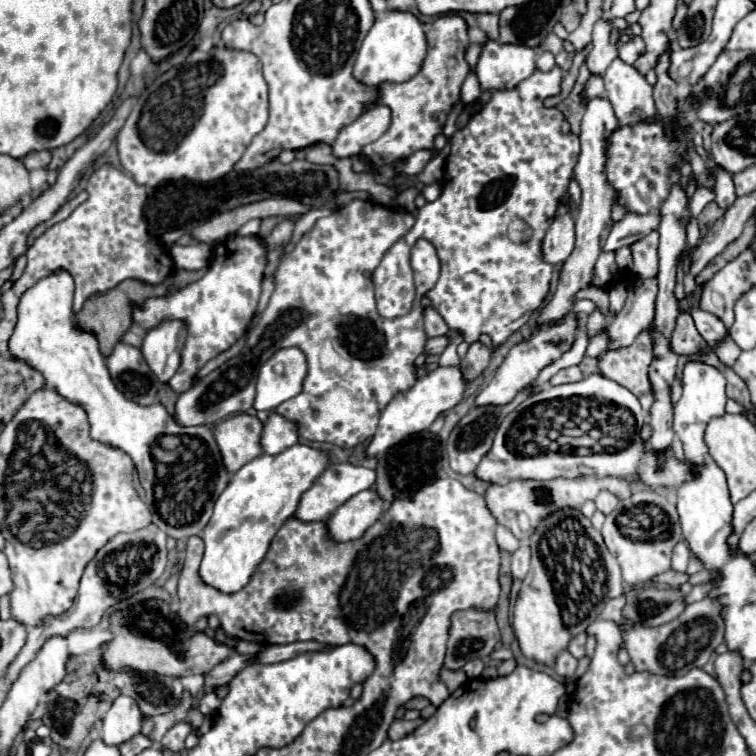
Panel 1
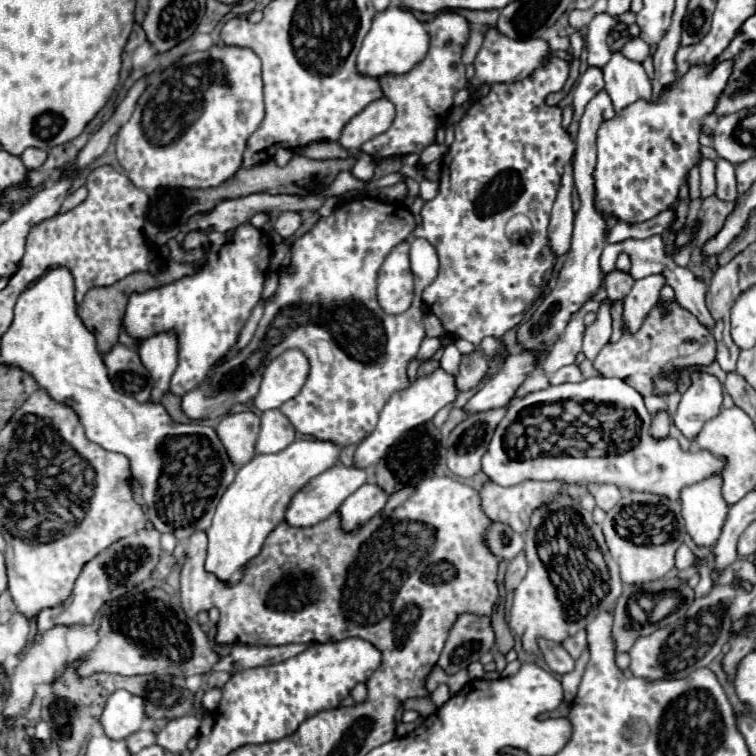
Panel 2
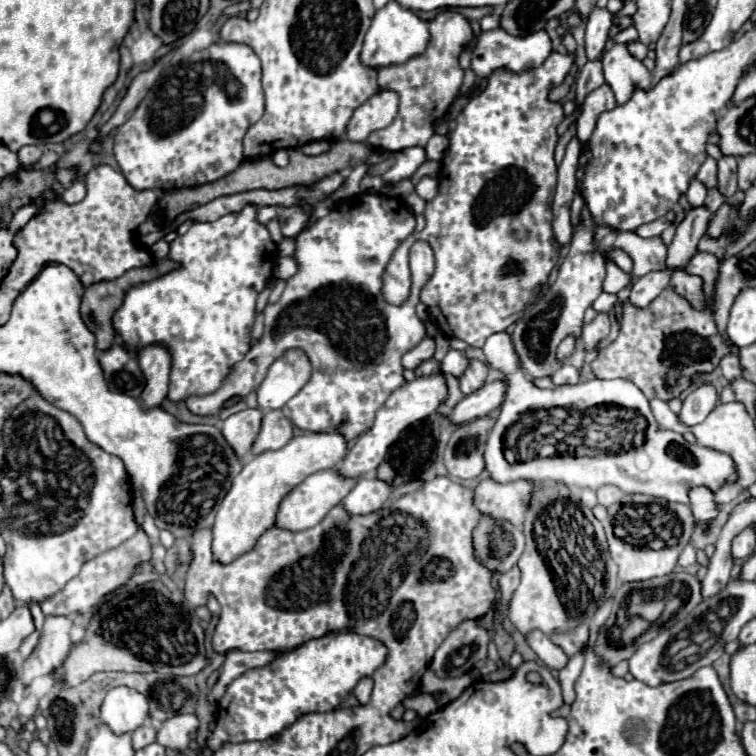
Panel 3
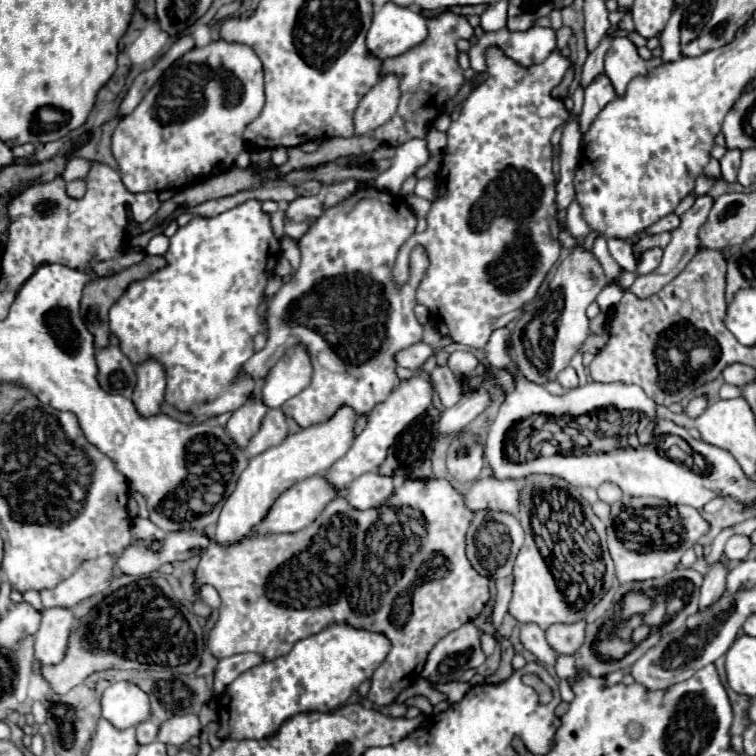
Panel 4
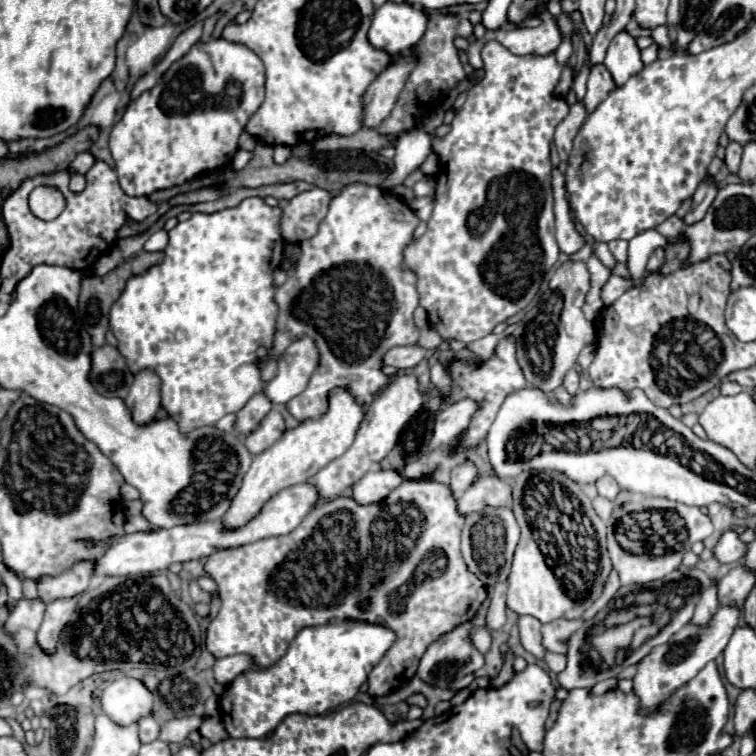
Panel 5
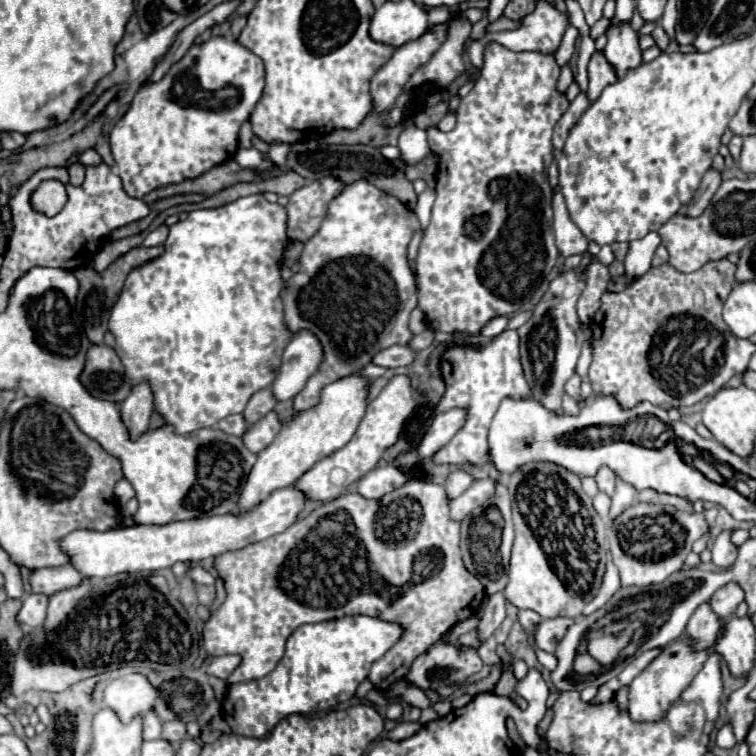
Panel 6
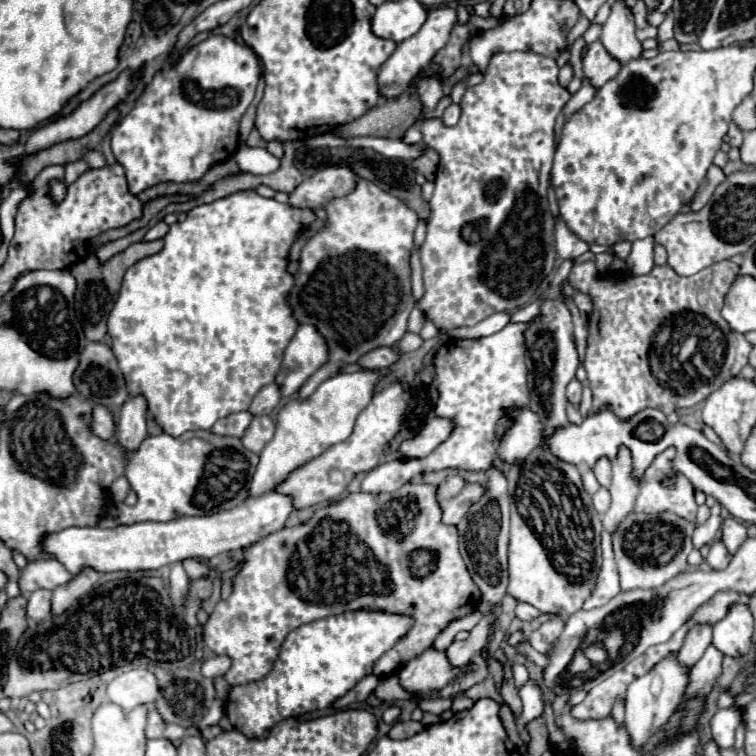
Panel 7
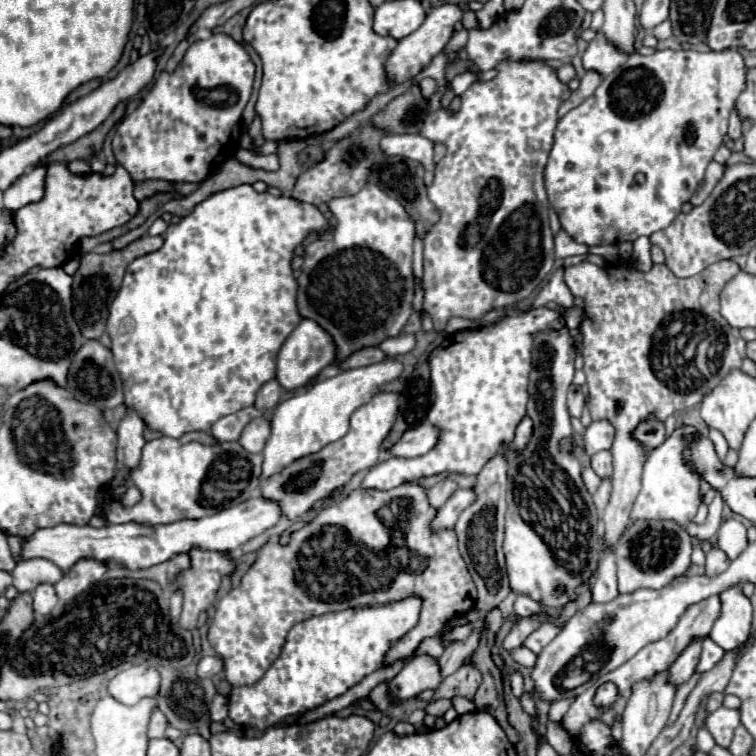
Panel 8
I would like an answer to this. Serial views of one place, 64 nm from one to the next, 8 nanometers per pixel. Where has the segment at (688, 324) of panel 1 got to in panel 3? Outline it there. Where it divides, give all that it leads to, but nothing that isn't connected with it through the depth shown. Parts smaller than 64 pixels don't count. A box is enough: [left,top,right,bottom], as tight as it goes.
[590,252,740,402]

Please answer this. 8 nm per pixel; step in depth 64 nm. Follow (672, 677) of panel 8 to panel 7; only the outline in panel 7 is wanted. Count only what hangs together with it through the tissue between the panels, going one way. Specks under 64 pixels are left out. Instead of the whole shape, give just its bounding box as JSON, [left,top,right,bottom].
[678,626,712,668]

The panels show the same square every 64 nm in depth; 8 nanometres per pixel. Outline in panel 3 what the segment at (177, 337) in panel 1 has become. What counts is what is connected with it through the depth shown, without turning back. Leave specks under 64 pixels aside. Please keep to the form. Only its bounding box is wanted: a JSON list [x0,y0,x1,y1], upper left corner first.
[138,346,172,408]

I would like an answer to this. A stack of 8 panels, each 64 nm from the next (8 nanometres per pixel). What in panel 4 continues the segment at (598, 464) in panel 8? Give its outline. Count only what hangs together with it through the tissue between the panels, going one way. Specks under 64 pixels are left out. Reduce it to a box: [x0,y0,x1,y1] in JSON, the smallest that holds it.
[598,482,622,504]

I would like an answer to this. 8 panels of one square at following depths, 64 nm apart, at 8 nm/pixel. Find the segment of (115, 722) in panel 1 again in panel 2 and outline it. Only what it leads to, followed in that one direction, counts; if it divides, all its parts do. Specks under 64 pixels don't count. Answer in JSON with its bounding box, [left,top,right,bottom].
[100,690,144,740]

